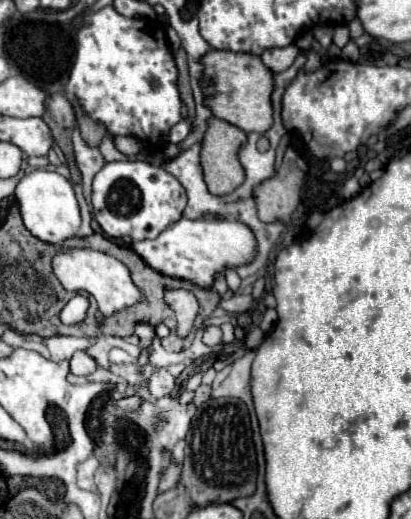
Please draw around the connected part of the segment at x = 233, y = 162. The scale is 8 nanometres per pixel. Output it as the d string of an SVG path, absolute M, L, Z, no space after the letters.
M209 118L209 128L203 138L201 164L203 164L205 182L207 182L207 188L211 194L217 194L217 196L229 194L237 186L243 184L245 174L243 174L243 166L239 162L239 150L241 150L241 146L245 146L245 142L247 142L247 134L243 130L239 130L237 126L231 126L229 122L223 122L219 118Z

